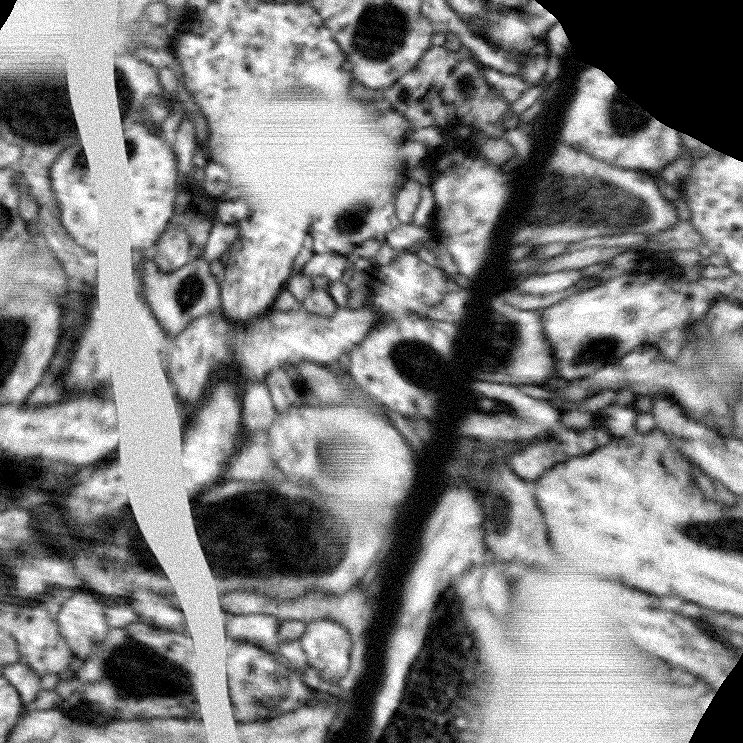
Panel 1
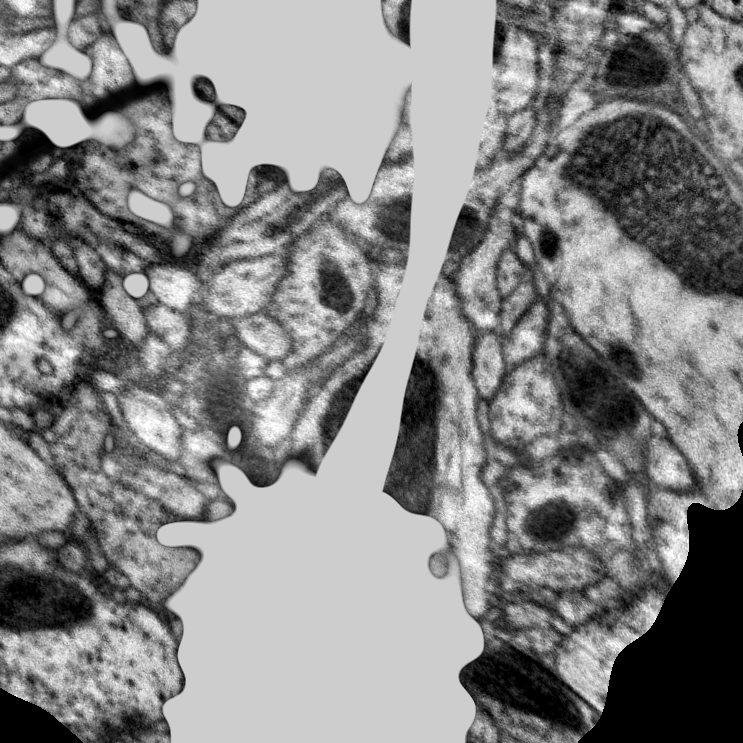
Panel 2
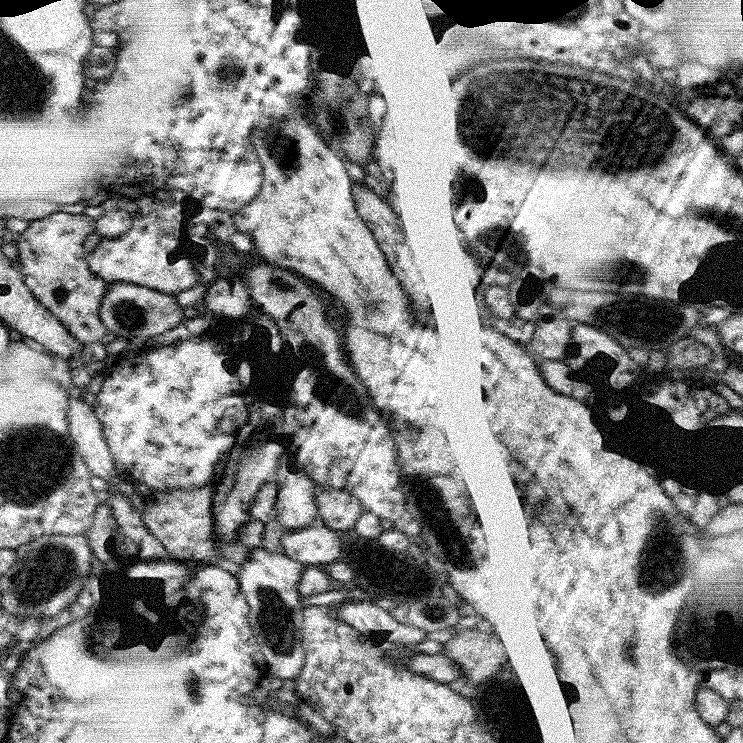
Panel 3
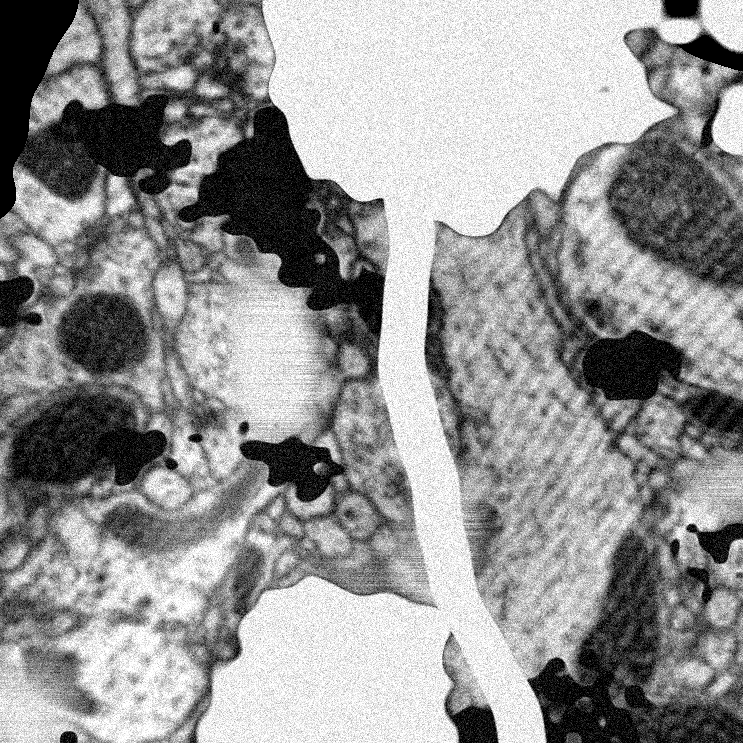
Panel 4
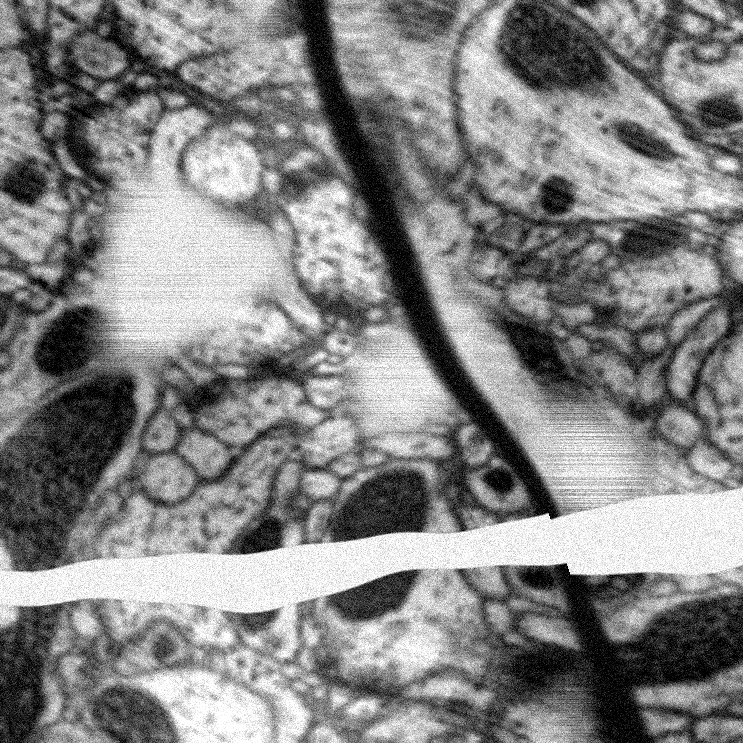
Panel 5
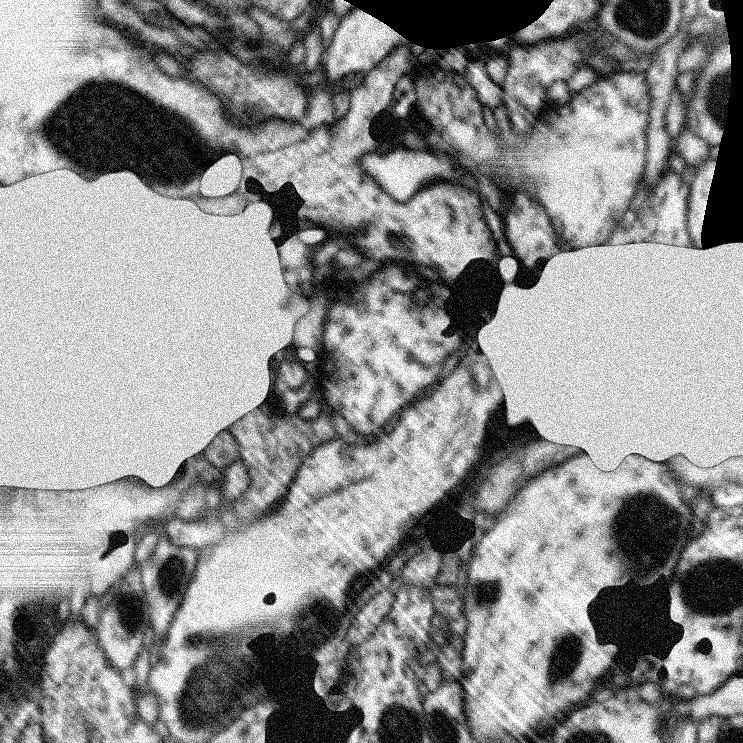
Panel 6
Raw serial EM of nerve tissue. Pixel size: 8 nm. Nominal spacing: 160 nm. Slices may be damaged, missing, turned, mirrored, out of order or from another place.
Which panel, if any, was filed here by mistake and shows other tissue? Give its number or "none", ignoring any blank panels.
none

